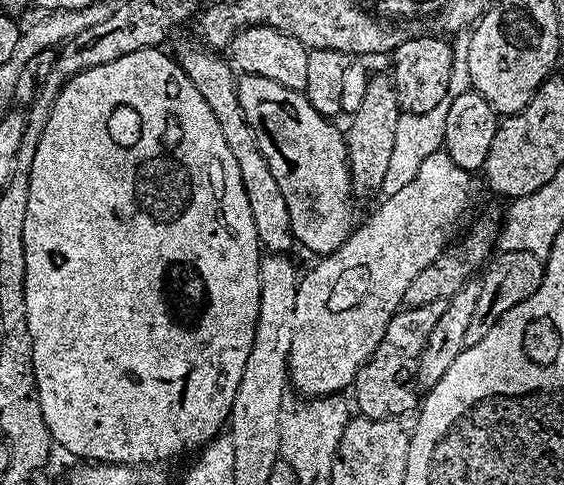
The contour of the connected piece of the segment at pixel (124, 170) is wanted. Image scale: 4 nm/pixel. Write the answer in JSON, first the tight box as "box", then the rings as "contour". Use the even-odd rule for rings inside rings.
{"box":[24,48,262,467],"contour":[[[159,48],[134,51],[130,55],[122,55],[122,59],[118,59],[114,63],[87,69],[64,82],[62,91],[50,111],[46,131],[42,131],[38,152],[34,154],[34,167],[30,171],[30,207],[26,207],[24,242],[26,243],[26,319],[30,319],[30,335],[34,347],[34,375],[38,383],[42,415],[46,419],[46,427],[50,431],[53,442],[59,448],[61,445],[66,452],[80,457],[76,459],[83,459],[88,463],[152,467],[155,466],[155,461],[168,461],[171,457],[186,452],[187,449],[196,451],[206,446],[225,428],[228,412],[232,410],[234,395],[238,391],[238,383],[242,383],[242,371],[246,371],[246,359],[250,359],[250,347],[254,343],[258,303],[260,302],[262,250],[258,235],[254,231],[250,203],[246,203],[242,175],[238,175],[238,163],[234,163],[234,155],[230,155],[230,147],[226,147],[226,139],[222,139],[222,131],[218,131],[218,119],[214,119],[210,107],[206,107],[206,99],[202,99],[202,95],[198,95],[198,87],[194,87],[194,83],[190,83],[190,79],[181,71],[179,64],[169,54],[168,58],[166,54],[160,52],[164,51]]]}

